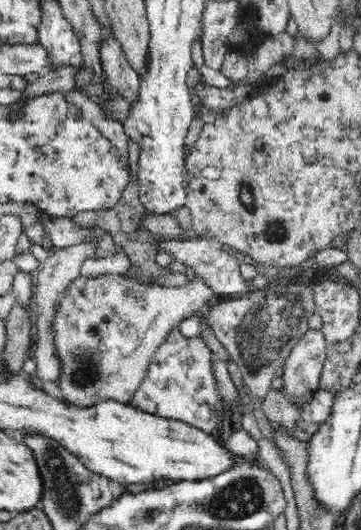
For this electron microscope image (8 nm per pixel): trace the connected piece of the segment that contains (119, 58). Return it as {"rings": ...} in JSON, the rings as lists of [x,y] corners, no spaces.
{"rings":[[[102,34],[100,42],[100,57],[102,69],[106,74],[106,82],[117,88],[119,100],[125,100],[132,104],[138,99],[140,79],[137,71],[126,62],[122,54],[121,46],[117,39]]]}

